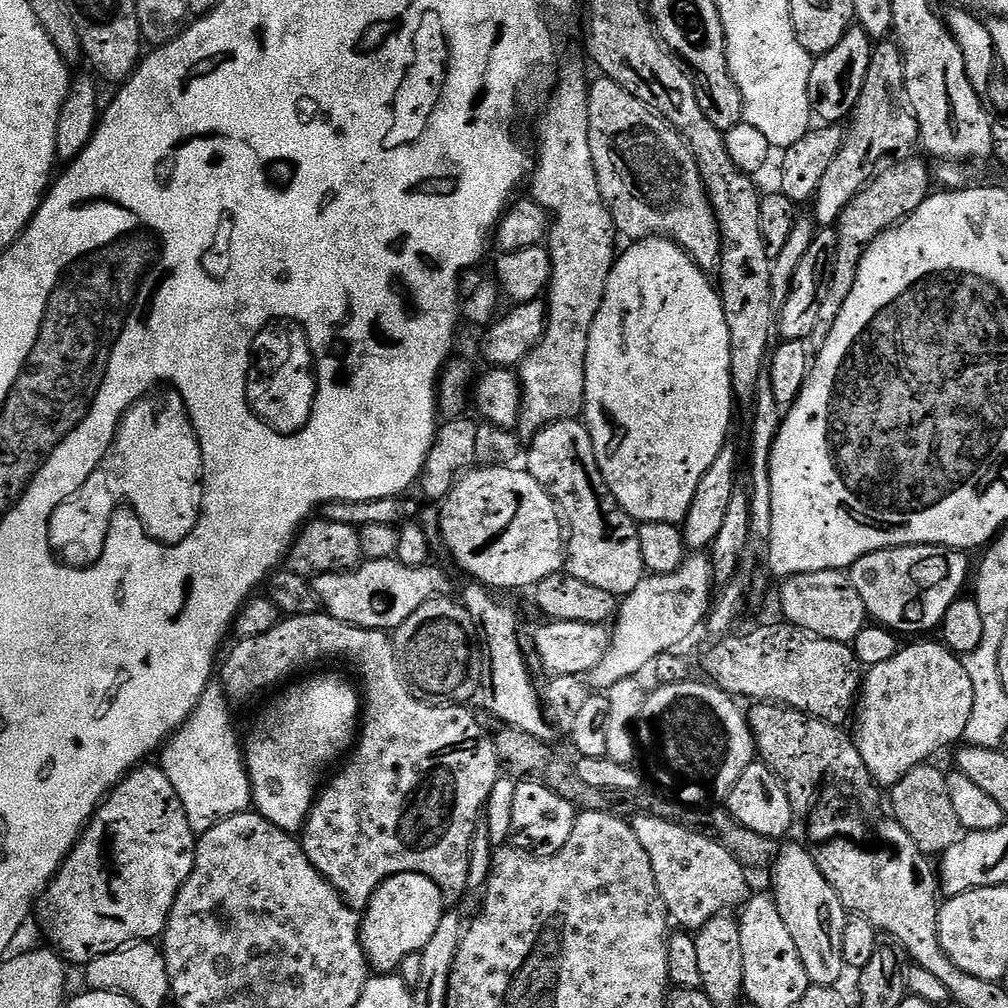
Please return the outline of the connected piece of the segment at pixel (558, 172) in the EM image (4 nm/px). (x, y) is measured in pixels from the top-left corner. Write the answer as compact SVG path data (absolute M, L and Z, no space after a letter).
M568 64L560 72L560 81L556 84L556 93L552 96L552 101L548 104L548 109L540 116L540 125L536 128L536 144L540 147L540 153L535 153L534 167L530 172L530 184L532 180L531 199L536 200L548 212L552 221L548 230L546 247L552 259L552 280L548 284L546 293L546 323L544 326L544 337L538 342L538 346L529 356L518 366L518 379L520 381L520 423L518 432L521 437L531 438L547 424L553 424L559 420L570 420L579 417L584 411L584 366L586 364L586 346L590 338L590 330L594 318L598 314L598 306L604 297L606 282L610 278L612 265L616 263L618 247L616 248L617 233L614 231L612 215L608 213L608 208L604 204L602 194L598 190L598 178L594 174L594 162L590 158L590 142L588 141L588 90L590 87L589 77L584 77L584 72L576 64Z

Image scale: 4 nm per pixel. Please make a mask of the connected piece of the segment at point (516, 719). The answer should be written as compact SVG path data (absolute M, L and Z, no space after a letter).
M479 582L469 583L462 595L462 603L477 629L482 630L482 644L486 656L492 659L492 712L501 721L501 725L517 728L526 734L536 736L548 742L554 736L554 729L546 719L542 707L542 696L536 693L536 684L532 681L532 672L528 669L528 660L524 657L524 648L520 645L520 620L512 608L499 604L493 593Z

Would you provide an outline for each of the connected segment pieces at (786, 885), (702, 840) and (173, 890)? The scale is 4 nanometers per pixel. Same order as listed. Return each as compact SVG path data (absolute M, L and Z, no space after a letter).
M788 844L785 848L783 845L779 849L770 875L770 895L776 901L786 929L790 930L794 938L811 983L816 986L839 985L840 975L846 972L842 958L842 930L846 928L849 913L838 898L834 886L830 886L822 870L818 870L811 851L800 844Z
M637 814L630 820L634 834L638 834L638 842L642 842L642 850L650 854L650 862L654 866L654 878L658 882L658 890L668 907L669 917L680 923L679 927L684 930L698 930L710 918L727 913L729 910L736 910L748 900L749 873L735 860L718 842L710 842L703 832L691 828L683 828L669 820L663 820L657 816Z
M148 762L143 766L137 766L108 793L103 804L96 809L88 827L85 828L80 840L70 850L70 854L62 862L62 866L56 871L56 877L48 884L48 889L40 895L39 901L34 909L34 920L40 923L40 928L44 931L44 936L49 945L55 951L64 957L65 961L72 960L79 966L86 966L94 958L98 958L102 954L110 954L114 950L123 948L125 944L135 944L138 940L155 941L157 938L163 937L164 928L168 925L168 915L176 901L176 895L180 892L181 886L186 882L188 875L194 870L194 862L196 861L196 842L198 836L193 832L190 822L186 818L186 810L182 806L182 802L178 798L178 794L174 790L174 786L170 786L170 778L166 778L166 774L155 763Z

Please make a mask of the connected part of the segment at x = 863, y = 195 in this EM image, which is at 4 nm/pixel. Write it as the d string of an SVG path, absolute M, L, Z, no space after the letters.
M909 158L901 164L895 164L890 170L881 172L854 197L850 206L846 206L846 210L842 210L842 214L836 219L834 227L838 246L832 259L832 277L828 283L826 298L822 298L822 306L818 309L818 322L810 337L813 345L819 346L826 342L838 314L842 314L842 306L846 303L846 298L850 298L850 290L854 290L854 278L858 274L858 266L865 248L875 242L881 232L895 228L911 212L918 210L920 203L929 196L930 168L928 172L927 166L916 159Z

